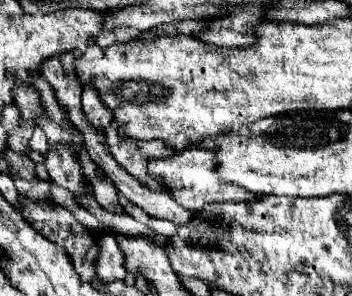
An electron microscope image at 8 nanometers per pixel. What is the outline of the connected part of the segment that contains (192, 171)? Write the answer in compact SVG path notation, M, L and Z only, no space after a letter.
M190 147L190 149L184 149L182 153L176 153L174 157L150 159L148 175L156 183L160 183L164 189L168 189L170 195L176 199L176 203L188 211L200 211L206 203L240 203L240 201L256 199L256 195L248 195L246 191L240 191L240 187L236 187L236 185L220 183L220 179L216 179L216 171L212 171L212 167L216 167L214 151L202 151L202 149Z

